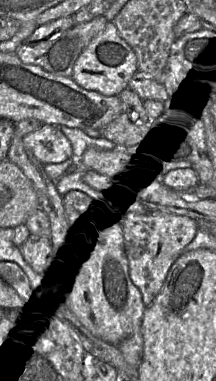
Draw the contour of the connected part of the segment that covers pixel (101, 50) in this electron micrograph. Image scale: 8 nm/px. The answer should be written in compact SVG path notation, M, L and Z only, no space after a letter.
M108 21L104 30L85 47L75 61L71 78L83 89L105 96L117 96L128 88L137 70L137 57L133 49L120 36L114 22Z

